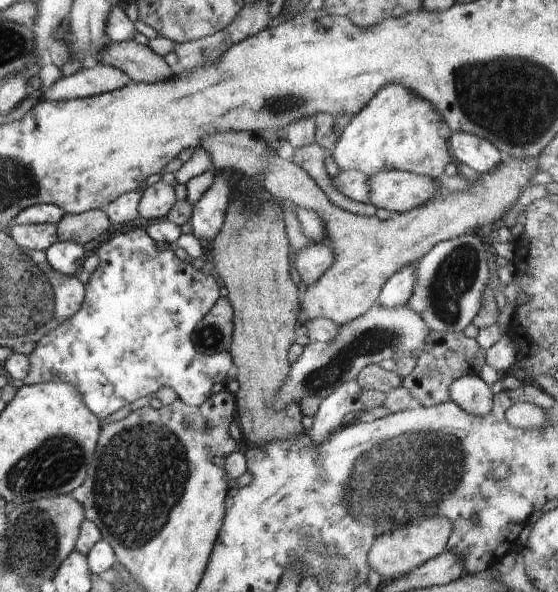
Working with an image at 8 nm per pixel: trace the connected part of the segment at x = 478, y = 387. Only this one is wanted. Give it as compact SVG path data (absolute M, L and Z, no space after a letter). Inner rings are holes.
M464 375L453 381L449 389L450 401L466 412L483 417L491 411L494 394L480 376Z

